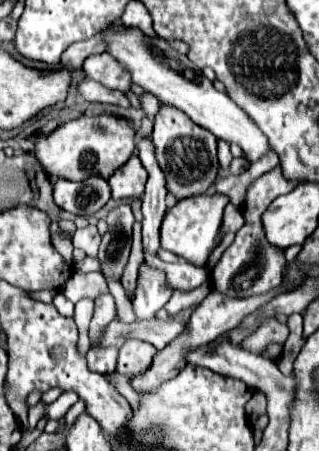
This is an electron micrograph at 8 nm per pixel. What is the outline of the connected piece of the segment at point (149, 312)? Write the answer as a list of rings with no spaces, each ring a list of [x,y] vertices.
[[[141,264],[137,290],[133,298],[133,312],[137,320],[153,320],[169,298],[171,290],[165,286],[165,276],[159,270]]]

